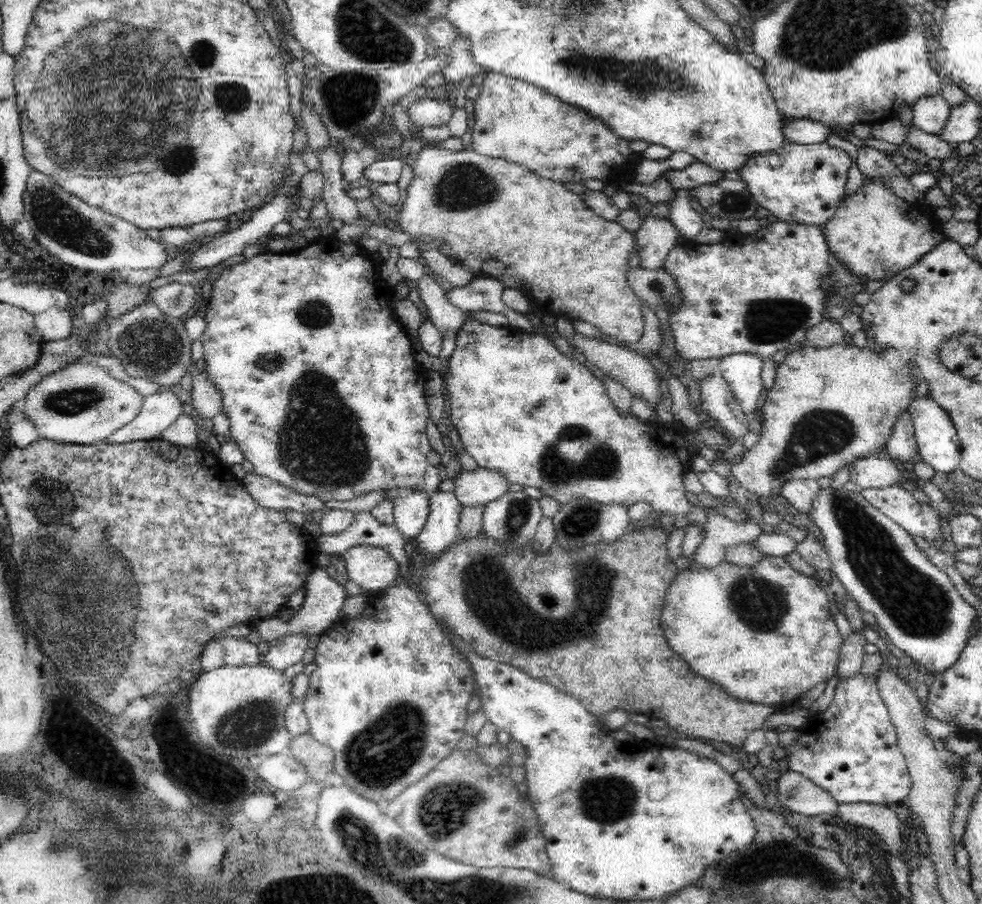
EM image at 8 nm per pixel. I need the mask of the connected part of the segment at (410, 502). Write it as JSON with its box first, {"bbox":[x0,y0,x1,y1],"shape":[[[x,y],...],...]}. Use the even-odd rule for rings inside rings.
{"bbox":[393,489,429,540],"shape":[[[423,489],[401,493],[394,500],[393,515],[396,530],[402,538],[411,540],[416,538],[424,526],[429,515],[429,496]]]}

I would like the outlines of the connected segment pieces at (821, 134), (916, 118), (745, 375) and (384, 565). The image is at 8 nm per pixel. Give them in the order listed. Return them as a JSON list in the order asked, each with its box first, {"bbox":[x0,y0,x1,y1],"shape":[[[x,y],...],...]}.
[{"bbox":[783,118,832,144],"shape":[[[784,118],[783,120],[783,135],[794,144],[822,143],[830,134],[832,134],[832,131],[816,120],[803,118]]]},{"bbox":[912,95,951,135],"shape":[[[942,95],[925,96],[912,104],[912,126],[922,132],[938,135],[949,117],[951,106]]]},{"bbox":[719,354,763,417],"shape":[[[731,354],[719,360],[719,375],[728,383],[736,402],[749,417],[762,396],[762,367],[763,362],[753,354]]]},{"bbox":[341,545,399,592],"shape":[[[358,545],[341,556],[346,564],[347,578],[364,592],[383,591],[397,579],[399,566],[384,549]]]}]

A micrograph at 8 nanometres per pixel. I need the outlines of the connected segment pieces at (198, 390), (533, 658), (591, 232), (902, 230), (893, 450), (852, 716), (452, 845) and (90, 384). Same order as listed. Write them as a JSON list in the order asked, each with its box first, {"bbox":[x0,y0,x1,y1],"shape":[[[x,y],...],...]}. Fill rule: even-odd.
[{"bbox":[190,371,221,421],"shape":[[[205,371],[193,378],[190,400],[198,418],[212,421],[221,412],[221,396],[206,380]]]},{"bbox":[421,526,774,747],"shape":[[[647,526],[645,529],[637,530],[635,527],[630,527],[628,532],[626,532],[626,534],[622,536],[622,540],[614,542],[612,546],[608,546],[608,544],[596,544],[596,546],[584,546],[584,548],[580,548],[580,550],[576,550],[576,552],[561,552],[561,548],[557,548],[557,546],[553,545],[552,548],[550,548],[550,552],[548,552],[548,555],[540,556],[534,555],[534,553],[531,551],[531,546],[526,546],[526,548],[524,548],[524,550],[520,550],[520,552],[508,552],[509,554],[506,554],[503,550],[501,550],[501,546],[499,546],[499,544],[494,544],[491,540],[483,538],[483,536],[481,536],[481,533],[479,533],[476,538],[472,538],[472,540],[468,540],[468,542],[465,542],[465,540],[461,540],[461,538],[457,538],[456,544],[454,544],[454,546],[452,546],[452,548],[448,550],[448,552],[444,552],[445,554],[438,561],[429,561],[427,563],[427,568],[425,569],[425,574],[424,576],[422,576],[421,591],[423,593],[424,601],[429,607],[431,615],[436,619],[436,622],[439,625],[443,626],[443,628],[445,628],[445,630],[447,630],[449,634],[457,636],[457,638],[460,639],[461,642],[467,644],[476,653],[476,656],[481,656],[482,658],[493,660],[494,662],[500,662],[502,664],[509,664],[510,666],[514,666],[524,672],[527,672],[533,679],[538,679],[547,682],[548,684],[551,684],[554,688],[556,688],[556,690],[559,690],[560,692],[565,692],[566,694],[572,696],[572,698],[578,700],[578,702],[581,702],[582,707],[584,707],[584,709],[592,716],[596,716],[598,718],[603,717],[605,714],[608,714],[608,712],[613,712],[614,710],[621,710],[626,714],[642,714],[642,716],[647,716],[652,719],[659,718],[660,720],[662,720],[662,722],[666,723],[666,727],[670,730],[670,733],[678,737],[687,737],[688,739],[700,739],[706,742],[725,742],[726,744],[731,744],[732,746],[738,747],[744,746],[744,742],[748,734],[750,734],[750,732],[758,730],[758,728],[764,728],[762,725],[764,724],[764,720],[768,716],[773,714],[774,710],[760,705],[740,703],[736,701],[736,699],[732,699],[731,696],[725,694],[725,692],[723,692],[723,690],[720,690],[717,686],[715,686],[715,684],[710,684],[709,682],[702,680],[699,676],[693,674],[693,672],[690,672],[690,666],[687,666],[687,664],[685,664],[685,662],[675,652],[672,652],[668,648],[668,645],[664,640],[662,631],[660,630],[660,625],[658,624],[668,589],[670,588],[674,574],[676,574],[676,564],[672,564],[667,556],[667,539],[668,537],[664,535],[664,533],[660,531],[660,529],[651,529]]]},{"bbox":[394,145,644,347],"shape":[[[418,145],[414,147],[409,159],[413,178],[408,184],[407,189],[403,192],[404,200],[400,202],[394,222],[398,225],[398,230],[408,234],[410,241],[418,242],[427,248],[427,243],[438,240],[439,246],[436,250],[448,260],[455,261],[456,266],[461,266],[465,270],[478,276],[491,277],[500,283],[504,282],[504,277],[512,278],[518,289],[525,293],[525,296],[537,304],[542,316],[564,317],[569,321],[582,320],[590,324],[592,328],[598,330],[597,338],[606,342],[612,342],[614,345],[624,347],[626,344],[636,344],[644,334],[644,315],[642,315],[641,300],[635,295],[635,292],[628,284],[628,272],[630,268],[630,253],[634,248],[634,234],[627,232],[620,224],[608,222],[597,214],[584,203],[581,195],[568,191],[562,183],[552,182],[546,178],[540,178],[537,174],[530,172],[527,168],[519,164],[510,163],[500,158],[490,156],[480,156],[474,150],[450,150],[428,145]]]},{"bbox":[823,177,946,282],"shape":[[[866,177],[866,184],[854,195],[847,198],[847,203],[842,206],[839,204],[838,210],[834,214],[831,222],[828,222],[823,231],[827,246],[832,254],[836,255],[842,263],[846,263],[854,276],[865,274],[869,280],[883,279],[885,282],[914,264],[925,252],[928,252],[935,244],[946,239],[940,231],[941,223],[936,220],[932,212],[932,207],[928,204],[908,204],[899,198],[896,198],[889,190],[886,190],[881,184],[872,182]],[[912,210],[922,212],[921,222],[912,220]]]},{"bbox":[885,408,921,464],"shape":[[[907,408],[896,417],[885,451],[890,459],[899,460],[904,464],[921,462],[914,439],[912,415]]]},{"bbox":[788,674,911,805],"shape":[[[856,674],[854,678],[838,681],[834,700],[830,708],[821,715],[812,715],[810,721],[797,728],[800,735],[797,747],[788,749],[790,770],[799,772],[804,778],[811,780],[816,786],[825,790],[838,804],[895,805],[906,800],[911,782],[902,754],[897,747],[896,733],[884,702],[879,696],[875,676],[864,679]]]},{"bbox":[386,749,551,877],"shape":[[[455,749],[432,772],[428,772],[416,784],[408,786],[386,807],[386,816],[398,823],[406,834],[414,837],[424,847],[456,862],[478,868],[526,868],[538,876],[549,877],[551,874],[551,862],[545,849],[545,840],[529,800],[518,798],[517,787],[513,785],[510,777],[504,777],[497,769],[484,766],[478,760],[475,749],[470,752]]]},{"bbox":[22,364,142,445],"shape":[[[74,364],[42,375],[25,392],[22,412],[28,423],[36,428],[40,441],[90,445],[103,442],[112,432],[128,424],[140,410],[142,399],[132,387],[114,379],[104,369]]]}]

